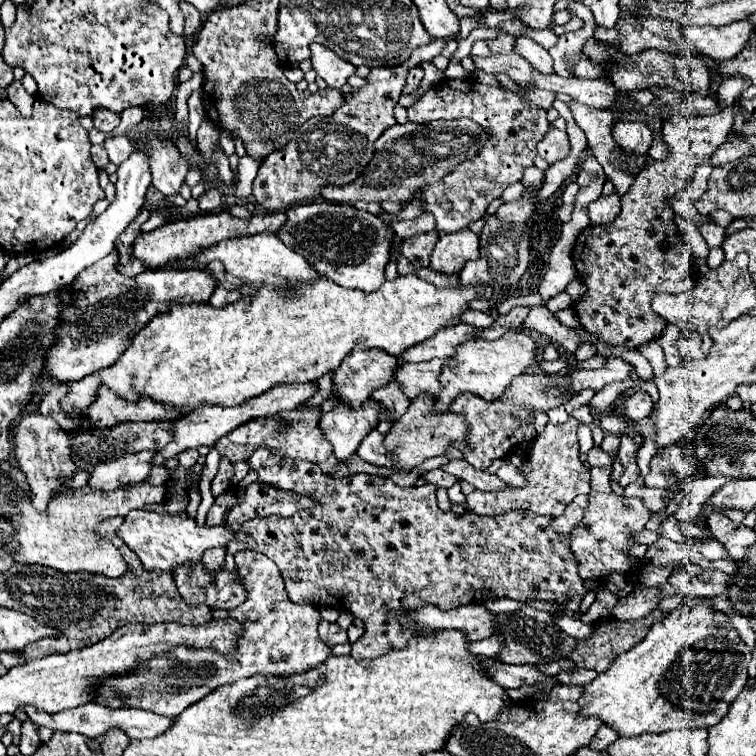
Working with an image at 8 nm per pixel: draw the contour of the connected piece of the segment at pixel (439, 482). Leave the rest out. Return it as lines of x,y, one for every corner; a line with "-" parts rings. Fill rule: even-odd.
434,469
429,472
423,473
422,477
428,481
428,483
433,483
435,486
443,486
443,488
449,488
457,482
457,478
453,474
447,474
441,469

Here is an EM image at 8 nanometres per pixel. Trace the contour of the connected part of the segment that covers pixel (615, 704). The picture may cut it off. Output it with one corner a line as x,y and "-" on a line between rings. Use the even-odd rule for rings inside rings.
697,596
687,608
687,600
667,612
665,620
653,624
645,640
621,654
609,670
599,674
579,700
579,714
597,714
621,736
645,732
709,728
725,716
729,704
747,684
747,664
751,648
741,636
729,638
729,630
715,624
711,598

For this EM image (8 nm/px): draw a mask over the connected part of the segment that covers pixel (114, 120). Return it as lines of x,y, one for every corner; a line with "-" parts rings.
97,110
97,112
93,112
93,124
95,124
95,128
97,130
101,130
101,132
113,132
115,128
117,128
117,124
119,124
119,114
115,114
115,112
109,112
109,110

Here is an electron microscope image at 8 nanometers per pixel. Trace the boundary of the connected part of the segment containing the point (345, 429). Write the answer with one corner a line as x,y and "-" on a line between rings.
369,400
359,408
337,404
333,410
321,416
321,430
333,444
333,454
339,460
347,460
359,448
361,440
377,428
385,410
377,400

